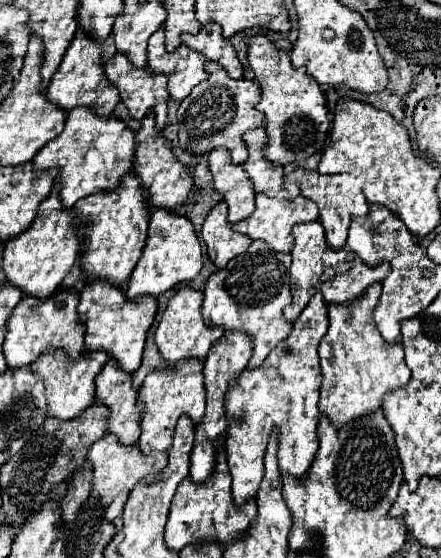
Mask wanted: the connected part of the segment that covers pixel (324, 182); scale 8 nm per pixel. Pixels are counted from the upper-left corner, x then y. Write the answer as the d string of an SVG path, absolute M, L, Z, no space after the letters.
M297 169L285 176L284 188L289 191L291 198L302 195L304 198L310 198L316 202L318 220L322 222L324 232L326 232L326 244L328 244L328 248L334 248L334 250L344 248L350 222L362 222L368 214L368 202L360 190L356 178L352 178L350 174L322 176L317 171Z

